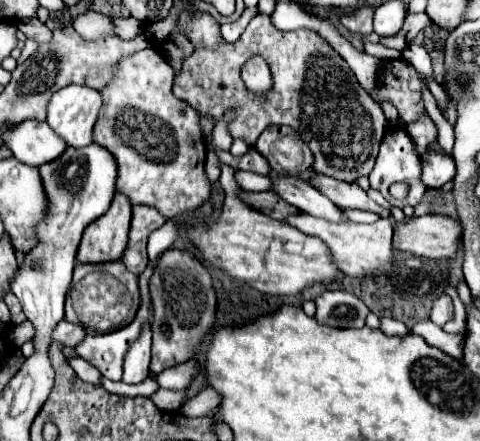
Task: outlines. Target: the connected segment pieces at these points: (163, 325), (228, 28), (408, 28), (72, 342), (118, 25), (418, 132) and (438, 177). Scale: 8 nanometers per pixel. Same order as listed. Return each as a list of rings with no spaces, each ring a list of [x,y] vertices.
[[[168,249],[154,267],[154,275],[150,279],[150,295],[152,295],[150,371],[158,375],[164,369],[184,363],[192,357],[194,347],[200,343],[202,335],[208,333],[214,323],[216,293],[212,287],[212,277],[202,261],[198,261],[190,251]]]
[[[254,7],[254,9],[244,9],[244,13],[234,21],[234,23],[226,23],[226,25],[222,25],[222,35],[224,35],[224,39],[228,42],[235,42],[242,33],[244,33],[244,29],[248,27],[248,23],[252,21],[252,17],[258,13],[258,9]]]
[[[425,12],[417,14],[407,14],[401,30],[394,37],[382,37],[380,43],[390,49],[404,51],[417,34],[426,27],[436,27],[436,23],[430,21],[430,17]]]
[[[62,319],[56,329],[52,331],[52,343],[62,343],[66,347],[76,347],[76,343],[86,335],[82,325],[72,325],[66,319]]]
[[[112,17],[112,21],[114,21],[116,33],[126,41],[134,39],[144,31],[144,25],[140,25],[140,21],[136,21],[134,17]]]
[[[427,115],[414,123],[408,123],[406,131],[412,137],[418,153],[422,153],[428,145],[432,145],[432,141],[436,141],[436,126]]]
[[[426,149],[420,157],[422,157],[422,183],[426,187],[438,189],[454,179],[456,167],[452,155],[440,149]]]

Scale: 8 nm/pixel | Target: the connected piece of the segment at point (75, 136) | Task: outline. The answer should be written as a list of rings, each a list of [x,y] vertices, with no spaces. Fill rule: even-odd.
[[[68,85],[56,91],[48,103],[46,123],[70,147],[86,147],[92,143],[92,127],[102,105],[96,89]]]

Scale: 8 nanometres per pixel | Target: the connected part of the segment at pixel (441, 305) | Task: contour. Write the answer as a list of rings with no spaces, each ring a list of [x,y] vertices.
[[[442,293],[440,295],[440,299],[432,305],[432,311],[430,311],[430,319],[436,323],[436,325],[444,325],[444,323],[448,323],[450,319],[452,319],[452,315],[454,315],[454,307],[452,307],[452,299],[446,295],[446,293]]]

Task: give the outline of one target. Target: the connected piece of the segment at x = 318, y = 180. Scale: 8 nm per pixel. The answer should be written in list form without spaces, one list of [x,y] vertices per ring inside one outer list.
[[[308,173],[304,177],[304,181],[308,181],[312,187],[320,189],[320,193],[324,193],[330,201],[334,201],[342,209],[362,209],[362,211],[378,213],[382,217],[388,217],[390,215],[388,209],[384,209],[378,203],[374,203],[366,195],[366,191],[360,189],[360,185],[356,185],[356,183],[336,181],[336,179],[330,179],[326,175],[318,175],[318,173]]]

